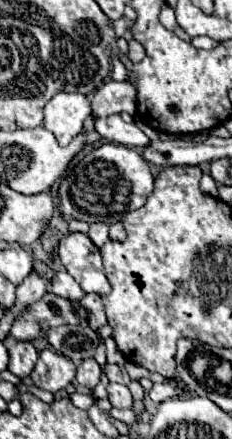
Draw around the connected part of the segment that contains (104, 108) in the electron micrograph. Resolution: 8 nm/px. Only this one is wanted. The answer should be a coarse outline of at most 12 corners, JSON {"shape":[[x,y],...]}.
{"shape":[[129,81],[103,83],[91,101],[91,117],[135,115]]}

